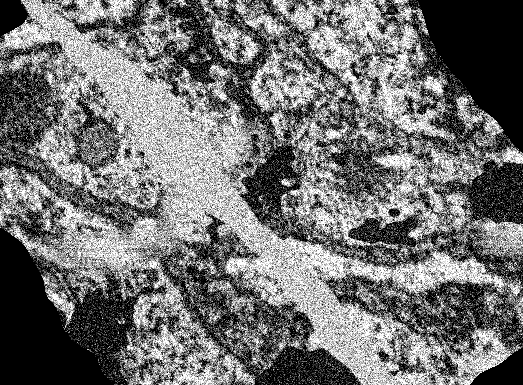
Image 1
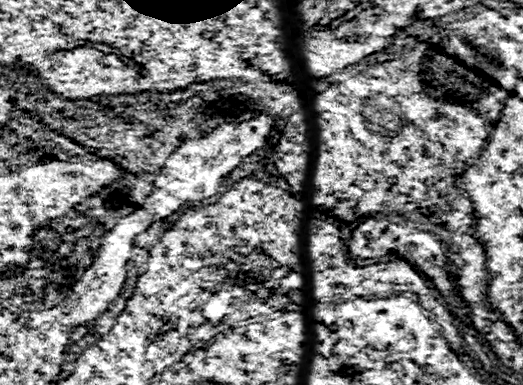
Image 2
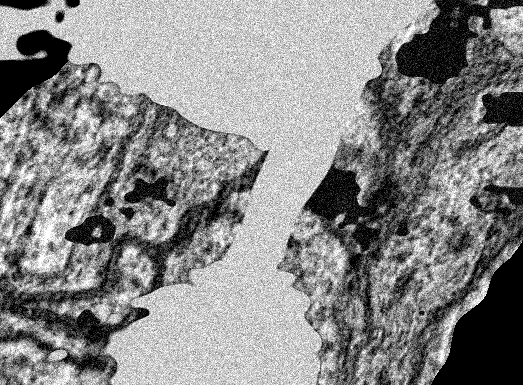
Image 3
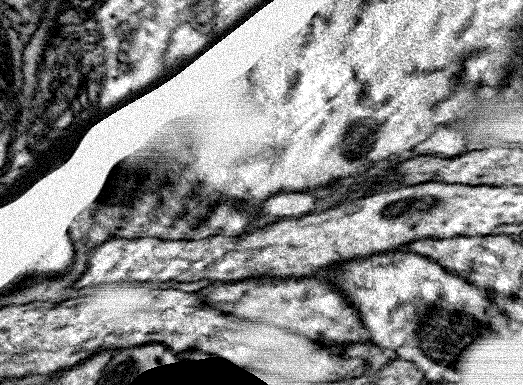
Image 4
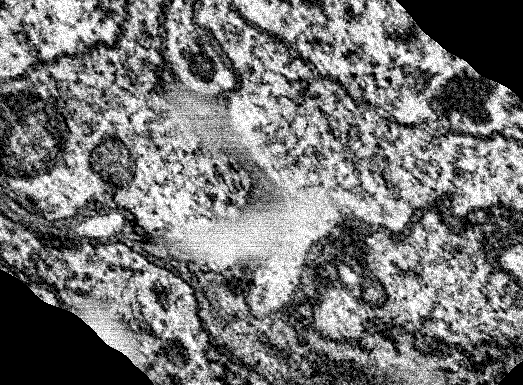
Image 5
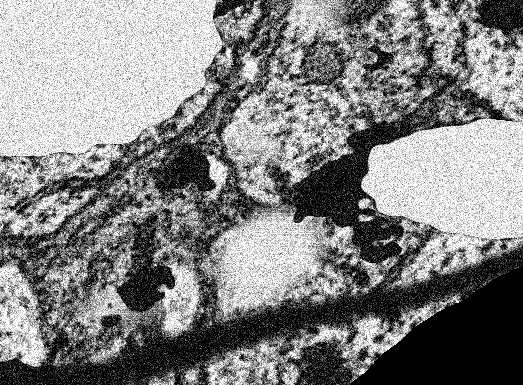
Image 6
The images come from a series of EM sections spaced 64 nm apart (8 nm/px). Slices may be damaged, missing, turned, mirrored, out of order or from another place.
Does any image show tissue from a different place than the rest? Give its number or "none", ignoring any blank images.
4

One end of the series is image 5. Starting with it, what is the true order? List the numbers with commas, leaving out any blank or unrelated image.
5, 6, 3, 2, 1

